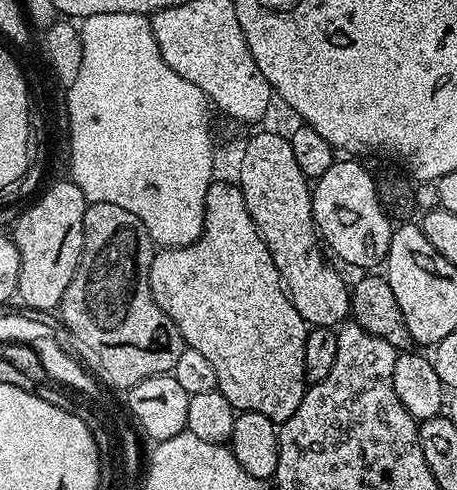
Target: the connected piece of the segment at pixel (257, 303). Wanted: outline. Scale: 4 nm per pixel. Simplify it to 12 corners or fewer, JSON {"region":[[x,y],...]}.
{"region":[[236,183],[151,262],[237,412],[284,424],[307,325]]}

